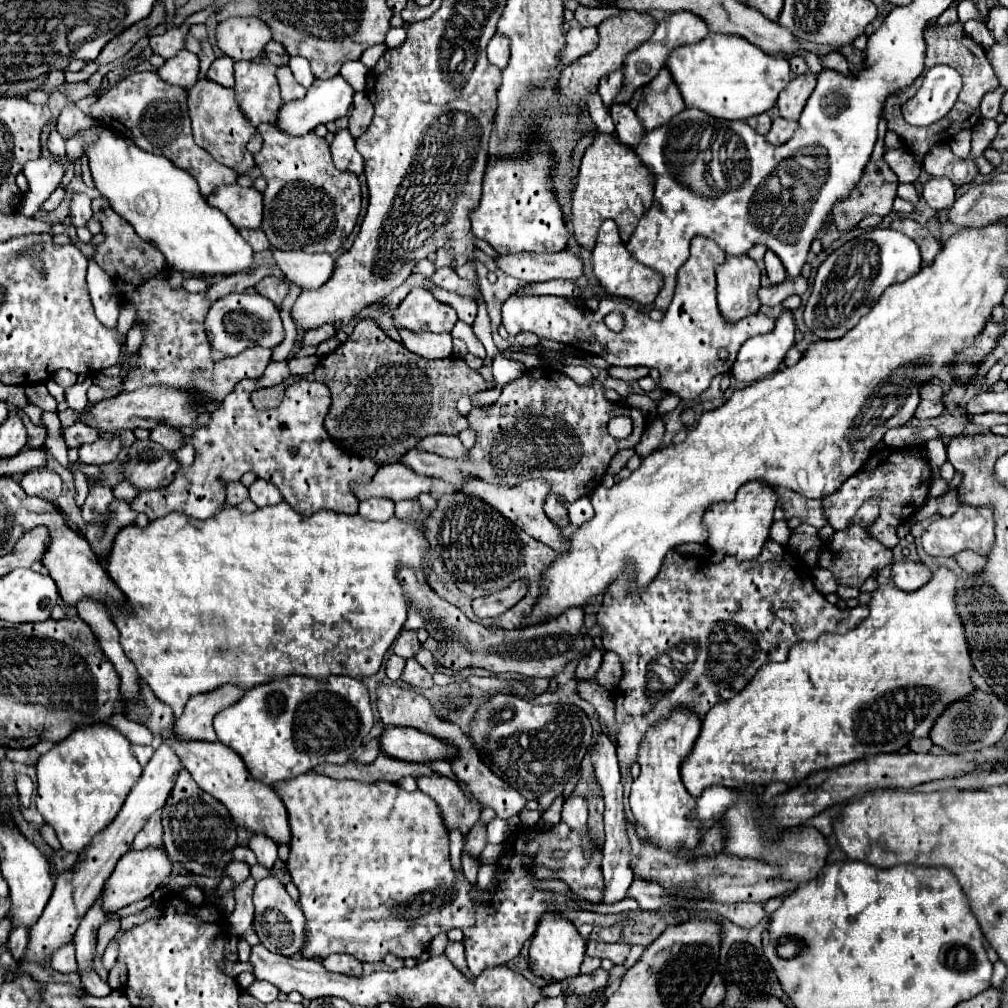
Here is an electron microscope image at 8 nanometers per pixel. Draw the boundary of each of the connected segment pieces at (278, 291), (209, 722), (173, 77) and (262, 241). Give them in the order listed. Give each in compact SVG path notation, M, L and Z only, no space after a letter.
M277 276L263 278L255 288L261 296L275 302L275 306L279 306L285 300L285 296L289 294L289 282L285 278L277 278Z
M225 684L217 688L215 692L207 694L197 694L185 704L185 712L175 720L173 724L173 734L177 740L193 742L215 742L213 734L213 716L227 708L229 704L237 702L245 692L239 690L233 684Z
M181 50L177 56L169 58L157 72L169 84L191 88L199 80L199 56L189 50Z
M239 230L239 234L251 244L251 248L255 252L263 252L263 250L269 250L271 248L263 230Z

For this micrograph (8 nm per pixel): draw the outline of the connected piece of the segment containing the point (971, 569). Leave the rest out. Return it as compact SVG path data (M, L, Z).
M965 550L961 554L955 554L955 560L971 576L975 576L977 572L983 572L985 570L985 564L987 564L987 560L983 556L979 556L975 552L969 552L969 550Z

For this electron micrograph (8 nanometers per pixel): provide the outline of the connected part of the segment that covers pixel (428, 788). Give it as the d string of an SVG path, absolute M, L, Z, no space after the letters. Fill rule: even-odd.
M425 776L417 778L417 786L437 802L447 832L459 830L463 836L467 836L471 826L477 822L481 808L473 806L463 796L457 782L445 776Z

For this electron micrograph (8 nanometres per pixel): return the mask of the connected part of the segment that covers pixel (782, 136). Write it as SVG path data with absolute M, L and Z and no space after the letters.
M779 116L779 118L773 120L773 126L771 126L771 130L767 132L765 138L767 138L769 144L779 146L779 144L787 142L795 130L797 130L797 122L795 120L785 120L785 118Z

